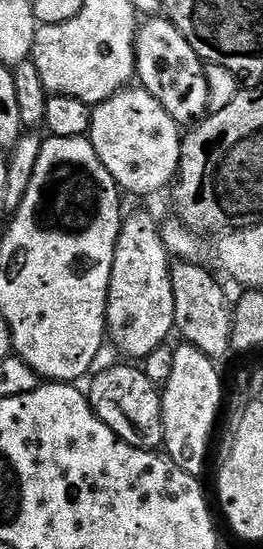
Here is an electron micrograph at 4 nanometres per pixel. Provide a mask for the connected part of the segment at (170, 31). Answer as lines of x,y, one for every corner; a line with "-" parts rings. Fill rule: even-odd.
166,17
151,18
138,27
135,35
135,74
137,82
144,90
148,90
165,112
173,116
180,124
195,124
208,113
207,85
205,84
205,63
197,56
197,52
177,32
177,28
168,22

